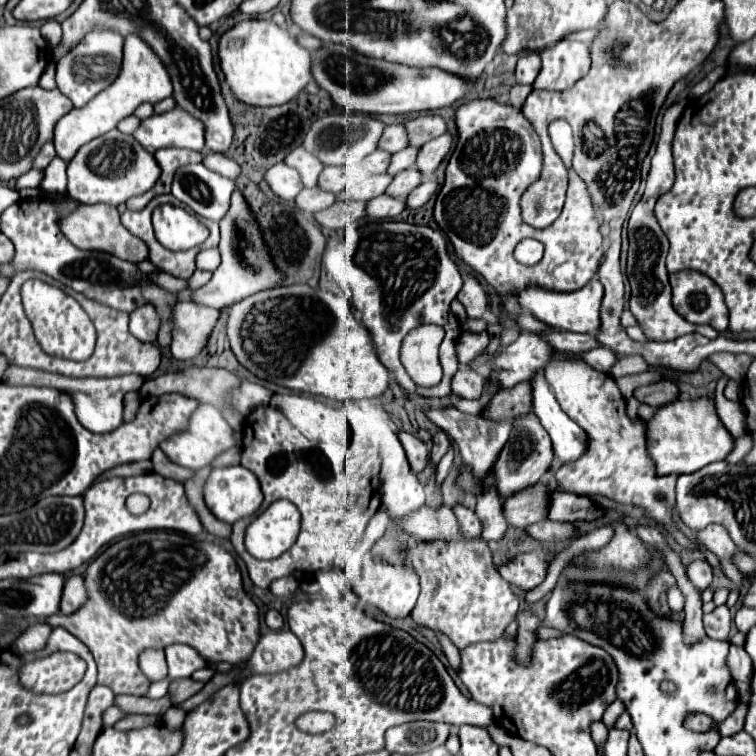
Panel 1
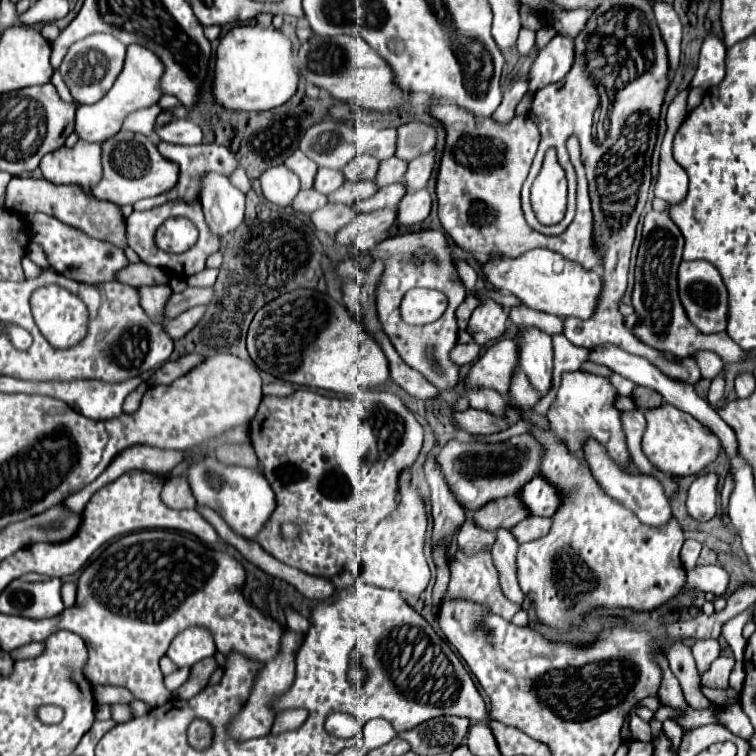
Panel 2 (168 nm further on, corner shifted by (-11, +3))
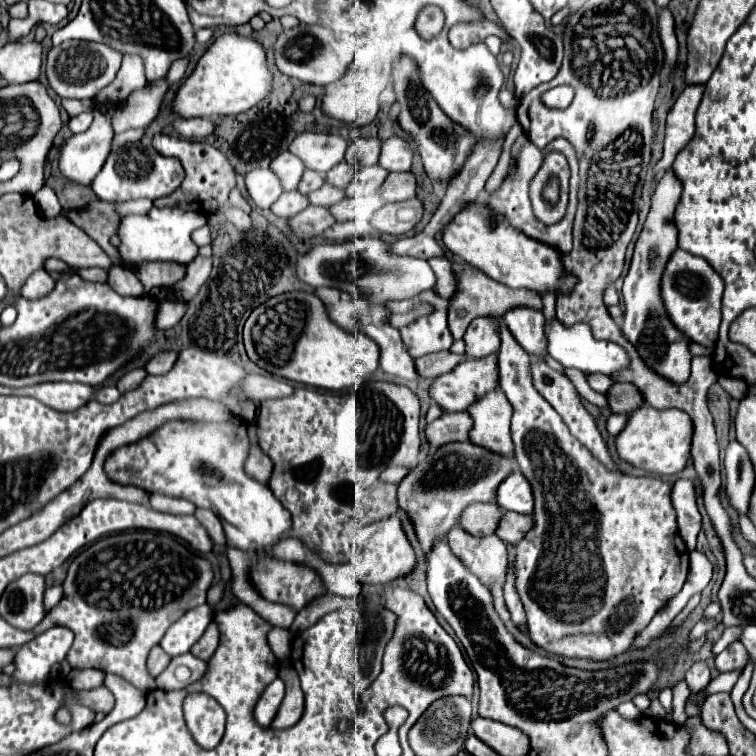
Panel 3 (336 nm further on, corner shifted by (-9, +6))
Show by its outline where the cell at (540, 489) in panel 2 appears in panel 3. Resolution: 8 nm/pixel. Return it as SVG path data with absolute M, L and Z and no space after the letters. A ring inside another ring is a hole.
M515 468L497 488L495 494L497 506L501 510L513 510L519 514L529 514L533 510L533 494L531 486L521 474L519 468Z

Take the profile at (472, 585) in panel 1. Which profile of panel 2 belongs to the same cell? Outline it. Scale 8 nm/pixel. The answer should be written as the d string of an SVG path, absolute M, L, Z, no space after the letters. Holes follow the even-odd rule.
M485 547L481 553L475 553L475 555L457 551L451 557L451 581L449 581L447 595L451 595L451 599L467 599L471 603L479 603L479 605L487 607L493 615L499 615L507 621L511 621L513 615L517 611L521 611L521 603L511 603L501 591L499 571L491 559L491 547Z

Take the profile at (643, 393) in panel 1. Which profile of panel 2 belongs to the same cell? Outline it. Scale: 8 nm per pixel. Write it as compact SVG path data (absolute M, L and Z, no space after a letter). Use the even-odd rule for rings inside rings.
M635 387L633 395L635 403L641 407L641 409L655 409L661 405L661 395L657 391L651 391L647 387Z

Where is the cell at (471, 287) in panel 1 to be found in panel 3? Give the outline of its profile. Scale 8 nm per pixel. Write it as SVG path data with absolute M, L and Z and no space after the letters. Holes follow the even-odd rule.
M477 318L469 324L463 340L465 340L465 354L469 358L485 358L489 354L495 354L499 350L499 336L497 336L497 324L493 318Z

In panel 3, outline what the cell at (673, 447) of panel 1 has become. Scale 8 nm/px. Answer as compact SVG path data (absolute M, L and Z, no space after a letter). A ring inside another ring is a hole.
M641 406L629 414L625 428L615 438L615 448L621 460L629 462L635 468L641 468L651 474L671 476L685 468L689 450L691 450L693 424L685 412L677 410L655 410Z

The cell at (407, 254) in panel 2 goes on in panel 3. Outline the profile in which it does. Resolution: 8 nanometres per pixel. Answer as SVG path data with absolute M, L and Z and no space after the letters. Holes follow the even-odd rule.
M423 292L415 300L403 300L403 302L391 302L389 312L411 312L417 304L431 304L433 312L427 316L419 316L409 326L401 328L401 338L407 348L407 352L413 358L441 352L451 348L453 336L447 328L447 306L449 302L439 298L437 292Z

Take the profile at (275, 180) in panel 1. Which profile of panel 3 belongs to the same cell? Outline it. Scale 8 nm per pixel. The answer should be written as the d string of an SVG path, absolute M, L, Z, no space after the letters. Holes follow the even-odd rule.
M253 170L249 174L245 174L245 186L247 186L247 192L253 200L253 204L261 210L267 210L283 192L281 184L279 184L279 178L269 170Z

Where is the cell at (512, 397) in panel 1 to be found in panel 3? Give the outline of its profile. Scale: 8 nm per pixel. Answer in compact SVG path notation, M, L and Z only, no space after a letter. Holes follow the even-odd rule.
M447 412L447 414L441 414L435 422L427 424L425 436L427 436L429 446L465 442L469 440L471 426L473 426L473 420L469 412Z

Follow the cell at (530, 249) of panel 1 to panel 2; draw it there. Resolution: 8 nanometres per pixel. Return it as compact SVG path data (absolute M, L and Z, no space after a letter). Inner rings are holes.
M543 247L531 249L517 259L497 257L491 263L485 263L483 271L493 287L513 293L515 297L521 299L523 305L531 309L549 315L559 315L561 319L589 319L595 313L599 295L603 291L603 277L597 271L585 271L583 267L569 263L563 255Z

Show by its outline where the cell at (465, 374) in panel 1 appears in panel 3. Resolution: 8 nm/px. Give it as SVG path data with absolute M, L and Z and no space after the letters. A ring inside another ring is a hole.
M501 388L487 392L477 404L471 404L467 412L473 418L473 428L469 432L469 440L481 448L487 448L501 456L513 456L513 440L511 440L511 416L513 406L505 400Z

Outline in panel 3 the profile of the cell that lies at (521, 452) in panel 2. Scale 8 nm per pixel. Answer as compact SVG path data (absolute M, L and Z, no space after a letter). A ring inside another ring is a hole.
M453 442L435 452L431 450L427 458L397 484L397 504L409 514L425 556L429 556L429 548L437 544L437 540L445 540L445 534L455 526L469 504L495 502L497 486L513 468L515 458L487 452L471 442Z

